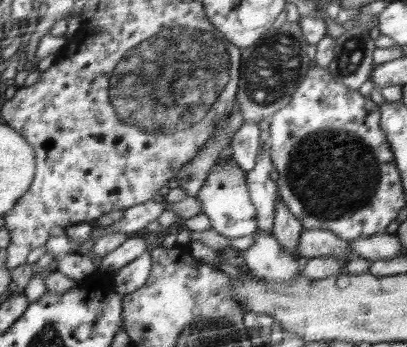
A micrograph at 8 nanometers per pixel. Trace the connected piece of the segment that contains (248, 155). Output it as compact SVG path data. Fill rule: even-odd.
M245 122L231 139L232 159L235 163L240 164L240 168L243 171L249 171L255 165L255 158L259 151L259 136L260 130L257 123Z

